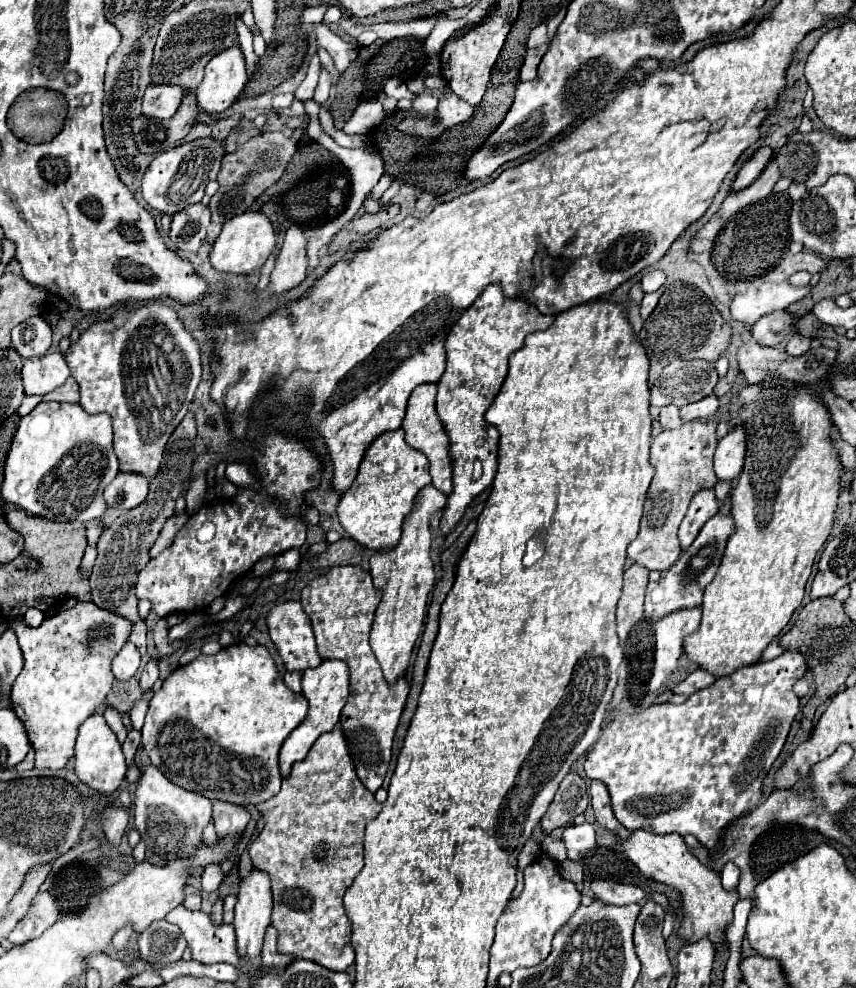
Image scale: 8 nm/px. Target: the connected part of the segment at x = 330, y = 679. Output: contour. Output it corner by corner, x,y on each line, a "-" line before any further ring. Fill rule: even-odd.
324,660
318,668
304,670
302,672
302,696
308,700
308,714
300,722
298,730
294,730
294,734
290,734
290,738
286,738
286,742
282,744
282,750
278,754
278,766
280,766
282,778
290,774
294,762
306,758
310,746
316,742
320,734
332,730
338,724
340,712
348,698
348,666
340,660

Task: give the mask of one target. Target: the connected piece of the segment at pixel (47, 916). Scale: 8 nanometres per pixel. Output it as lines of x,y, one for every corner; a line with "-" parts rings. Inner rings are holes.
38,892
32,900
32,908
28,914
16,924
16,928
10,932
10,940
14,944
24,944
28,940
34,940
42,936
44,930
48,930
60,916
58,904
54,898
50,898
48,892

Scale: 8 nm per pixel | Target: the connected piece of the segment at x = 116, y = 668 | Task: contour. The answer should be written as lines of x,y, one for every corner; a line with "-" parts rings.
126,642
112,660
112,672
118,680
130,680
140,666
140,652
134,644

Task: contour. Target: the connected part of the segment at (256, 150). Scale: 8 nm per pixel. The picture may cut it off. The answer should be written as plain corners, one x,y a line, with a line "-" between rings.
296,128
292,132
292,136
284,136
282,132
262,132
254,138
250,138
248,142
238,144
236,152
226,154
222,160
222,168
218,172
218,178
216,178
220,182
220,188
210,200
212,222
224,224
230,218
246,212
250,208
250,204
266,188
270,188
274,182
278,182
282,178
282,174
286,172
292,156
296,154
302,134
304,134
304,128

